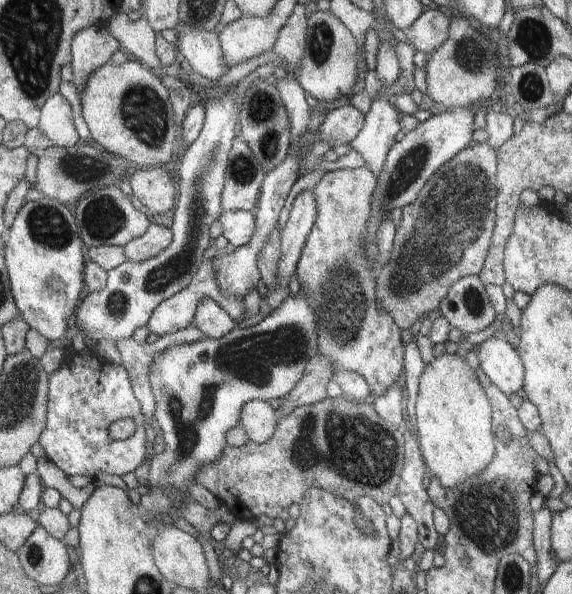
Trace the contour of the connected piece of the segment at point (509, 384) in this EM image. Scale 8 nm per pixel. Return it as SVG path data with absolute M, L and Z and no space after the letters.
M497 336L479 345L476 351L482 372L505 395L516 394L524 386L524 367L517 350Z

